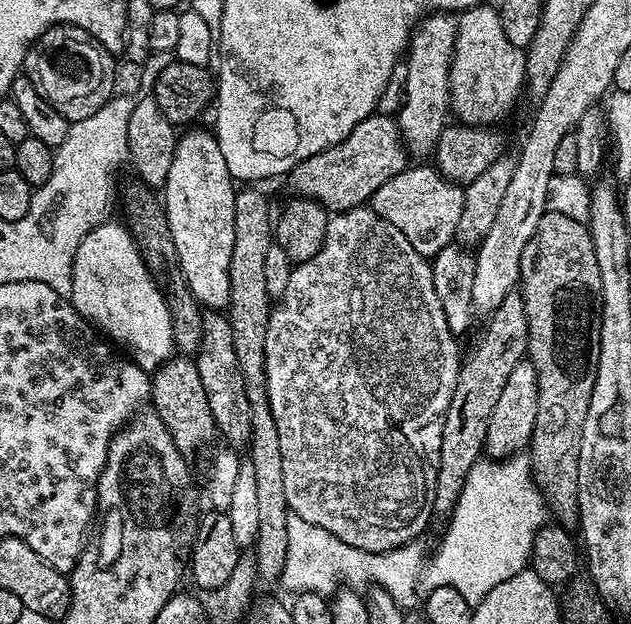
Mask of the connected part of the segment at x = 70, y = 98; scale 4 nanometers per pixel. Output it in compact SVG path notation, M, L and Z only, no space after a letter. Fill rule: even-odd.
M55 24L27 50L23 75L72 122L95 114L115 95L113 71L117 64L113 60L114 53L102 48L87 30L74 24Z

